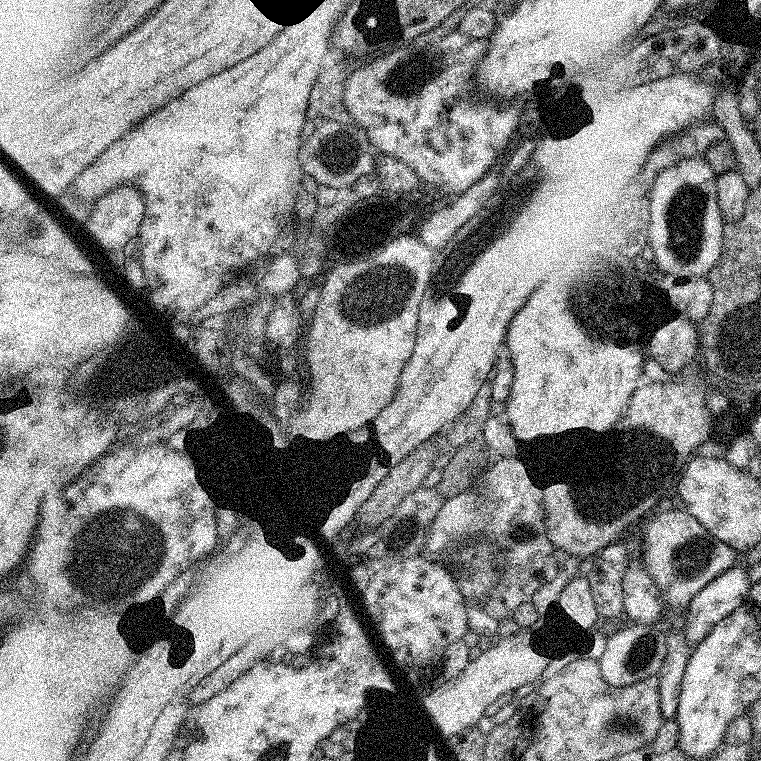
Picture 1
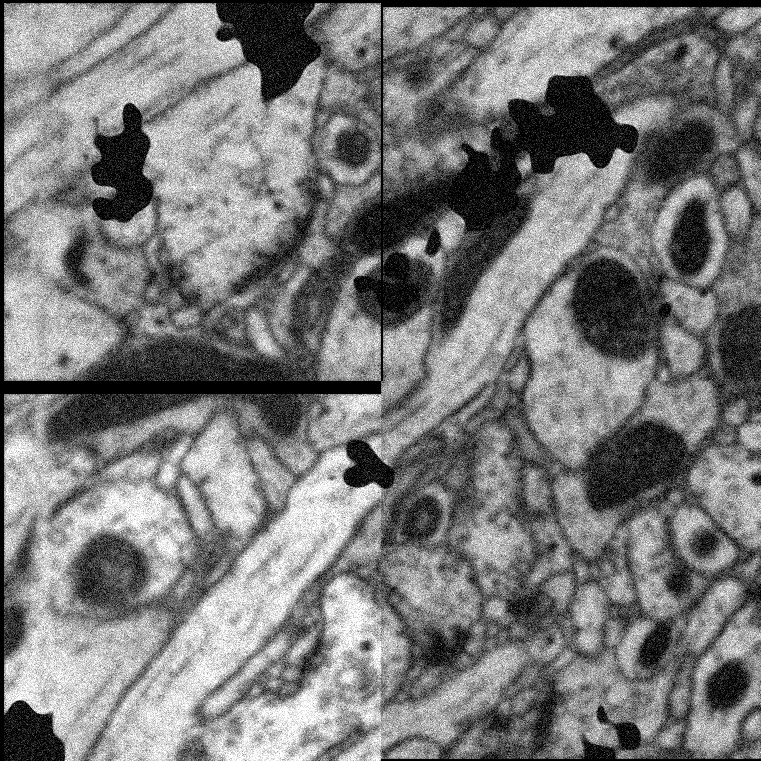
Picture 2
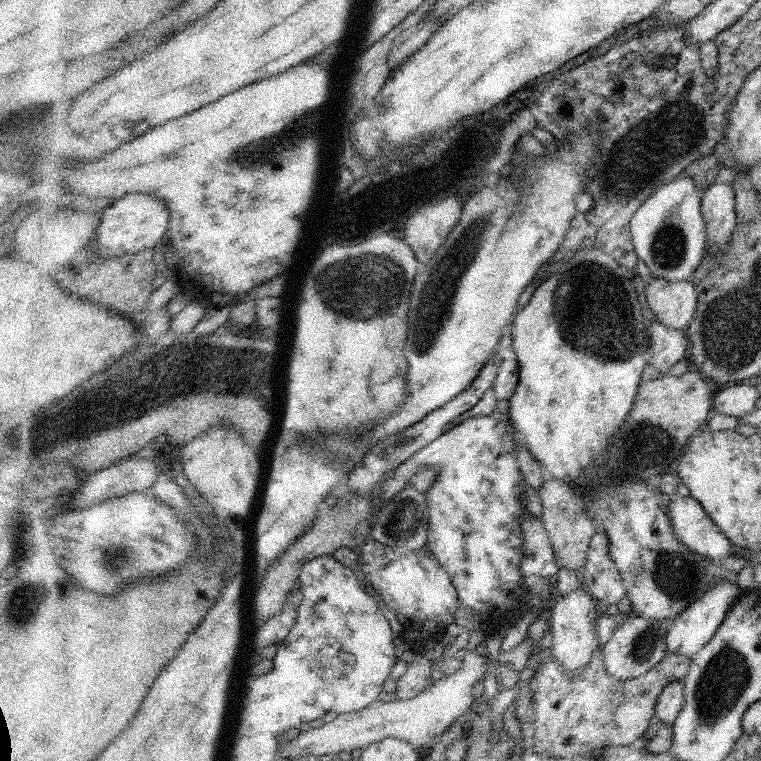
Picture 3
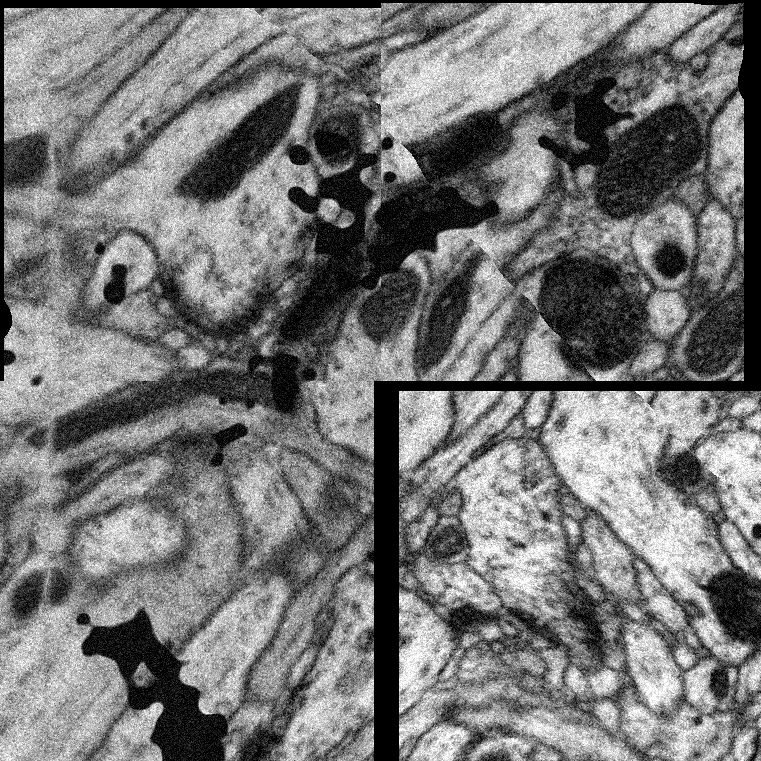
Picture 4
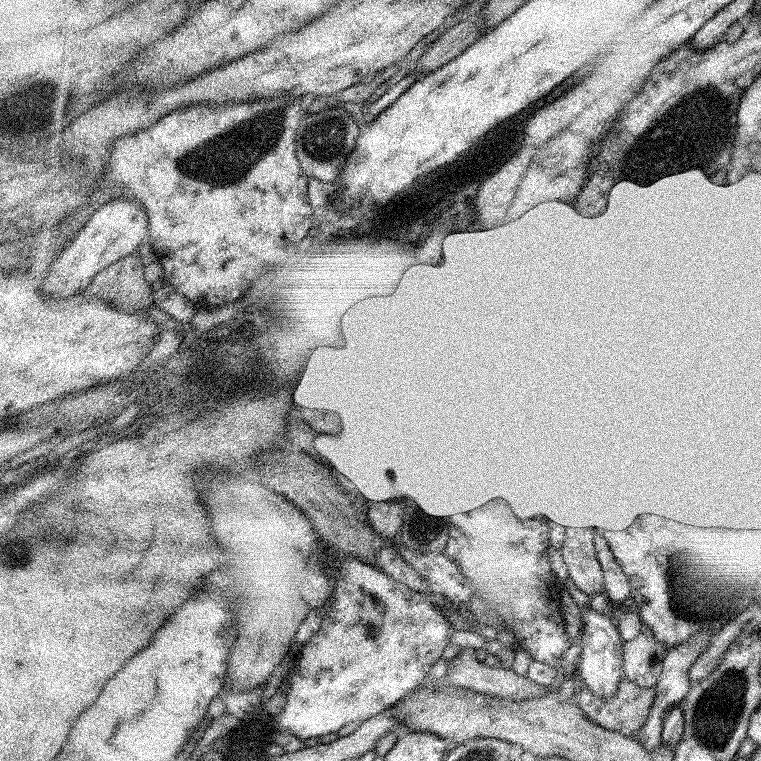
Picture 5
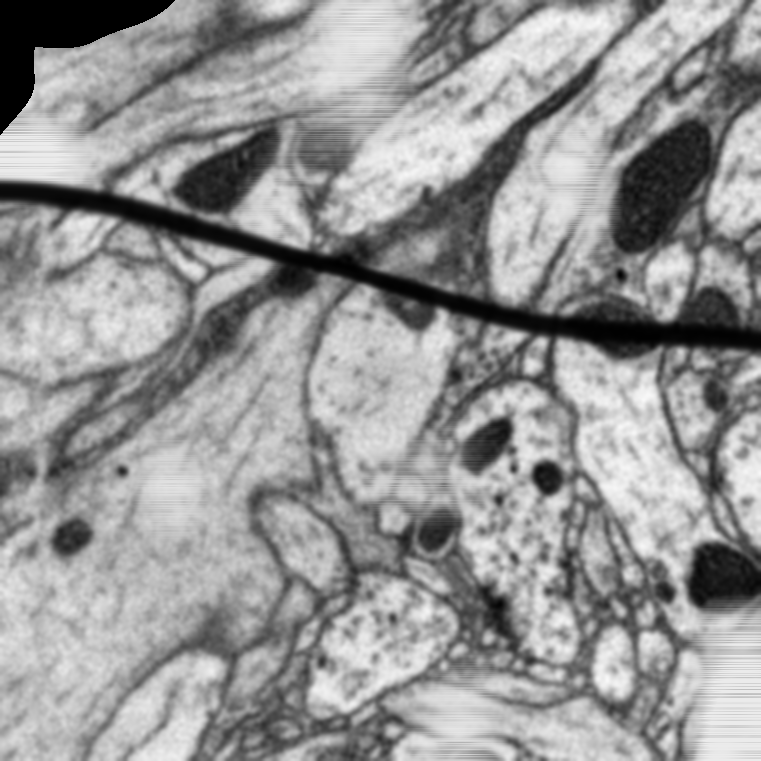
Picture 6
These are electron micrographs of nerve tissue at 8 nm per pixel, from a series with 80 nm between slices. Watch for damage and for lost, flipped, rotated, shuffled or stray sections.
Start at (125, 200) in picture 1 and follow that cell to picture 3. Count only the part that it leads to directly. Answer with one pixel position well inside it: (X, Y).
(137, 224)

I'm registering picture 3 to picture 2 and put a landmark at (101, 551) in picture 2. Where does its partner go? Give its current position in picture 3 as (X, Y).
(106, 550)

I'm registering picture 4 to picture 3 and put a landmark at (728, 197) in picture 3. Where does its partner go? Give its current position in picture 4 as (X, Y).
(727, 208)

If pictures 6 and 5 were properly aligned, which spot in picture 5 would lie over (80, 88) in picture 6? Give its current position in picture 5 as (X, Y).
(104, 57)

